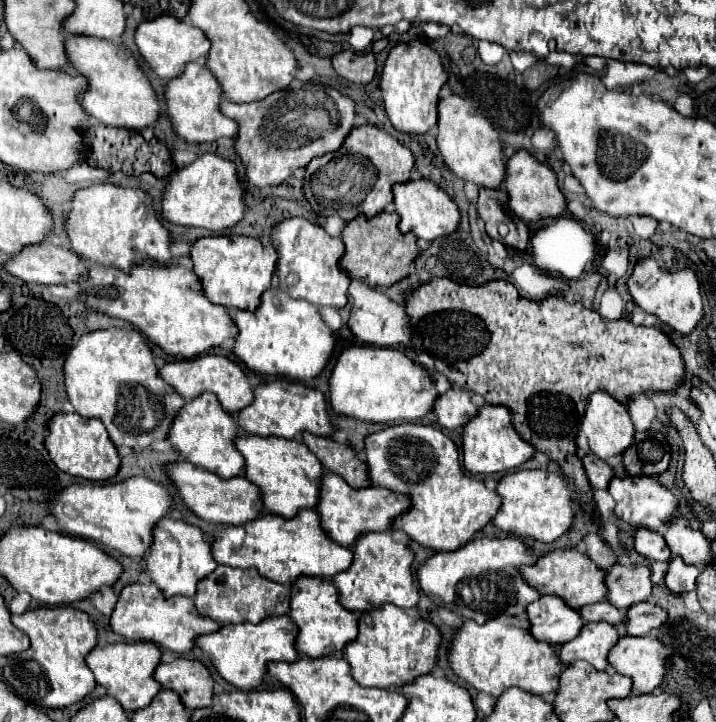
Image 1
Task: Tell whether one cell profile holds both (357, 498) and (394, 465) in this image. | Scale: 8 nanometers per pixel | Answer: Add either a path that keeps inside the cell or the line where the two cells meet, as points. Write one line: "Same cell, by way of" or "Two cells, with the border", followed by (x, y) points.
Two cells, with the border (371, 486), (392, 490), (394, 493), (399, 493), (409, 499), (407, 510), (401, 512), (392, 521), (392, 529)

